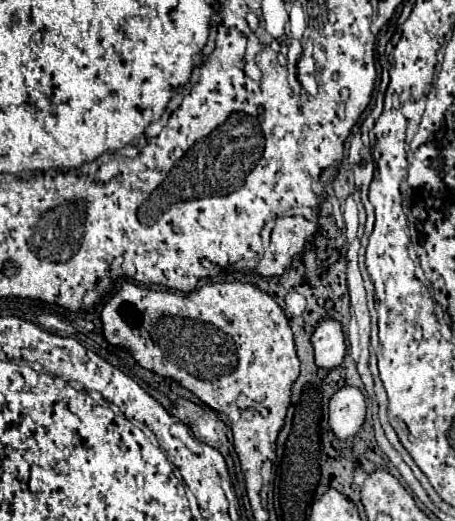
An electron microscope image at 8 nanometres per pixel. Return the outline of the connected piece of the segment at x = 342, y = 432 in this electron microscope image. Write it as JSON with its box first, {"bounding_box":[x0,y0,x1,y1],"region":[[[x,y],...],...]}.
{"bounding_box":[329,387,365,439],"region":[[[343,387],[329,401],[329,426],[341,439],[355,435],[361,429],[365,415],[365,399],[357,387]]]}

